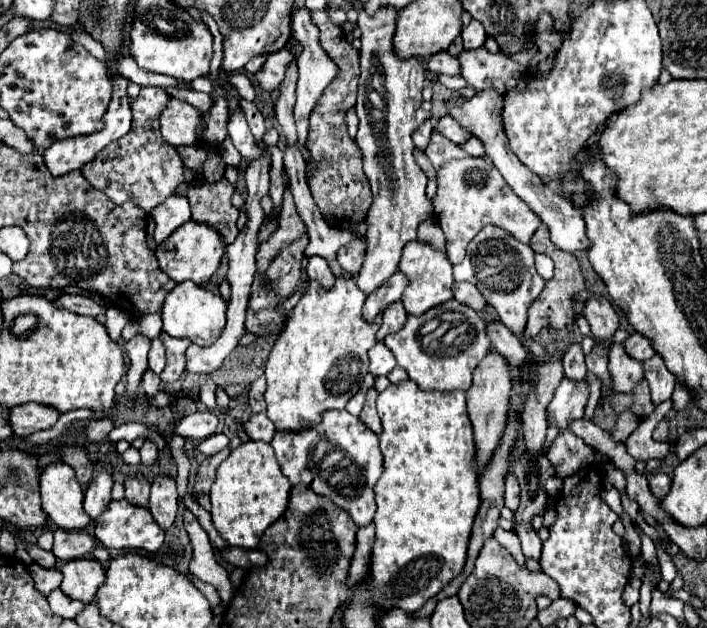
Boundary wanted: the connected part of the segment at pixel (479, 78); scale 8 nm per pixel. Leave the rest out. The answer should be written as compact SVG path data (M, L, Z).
M484 47L474 51L462 51L460 53L462 63L462 77L474 91L486 91L494 89L500 95L506 95L506 91L514 89L514 83L524 75L524 67L502 53L488 53Z

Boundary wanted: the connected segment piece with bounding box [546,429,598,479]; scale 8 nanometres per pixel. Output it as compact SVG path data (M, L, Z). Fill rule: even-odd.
M566 429L566 431L560 431L558 437L552 441L550 449L546 451L546 459L556 469L554 477L564 479L576 473L578 469L594 463L596 453L598 451L594 451L594 447L590 447L588 443L582 443L578 435Z

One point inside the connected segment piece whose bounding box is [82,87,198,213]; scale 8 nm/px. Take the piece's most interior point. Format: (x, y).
(142, 168)

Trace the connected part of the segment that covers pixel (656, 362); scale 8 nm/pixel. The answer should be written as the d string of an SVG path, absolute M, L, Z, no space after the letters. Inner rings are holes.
M654 355L652 359L648 359L644 363L644 377L650 385L650 395L656 405L660 405L662 401L672 397L676 379L674 379L674 375L670 375L670 371L666 371L666 365L662 363L660 355Z

